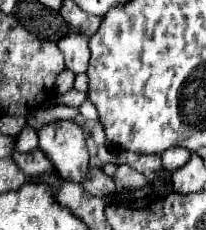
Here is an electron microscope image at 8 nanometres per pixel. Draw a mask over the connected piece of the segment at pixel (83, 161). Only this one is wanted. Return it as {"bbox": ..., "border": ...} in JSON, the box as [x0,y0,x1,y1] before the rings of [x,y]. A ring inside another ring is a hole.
{"bbox":[38,121,90,183],"border":[[[50,121],[38,129],[38,147],[48,153],[54,169],[66,179],[80,183],[90,167],[86,151],[86,133],[72,121]]]}

